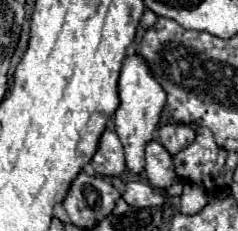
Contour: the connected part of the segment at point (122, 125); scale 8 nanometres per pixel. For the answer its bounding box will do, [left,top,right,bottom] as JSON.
[114,55,166,175]

